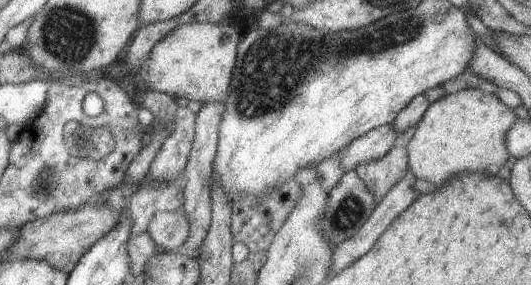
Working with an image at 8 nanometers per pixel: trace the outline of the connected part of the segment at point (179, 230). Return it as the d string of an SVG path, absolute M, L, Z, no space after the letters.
M175 210L174 212L156 211L150 217L145 233L150 235L150 239L157 249L175 252L188 237L190 227L188 227L188 219L186 219L183 210Z

